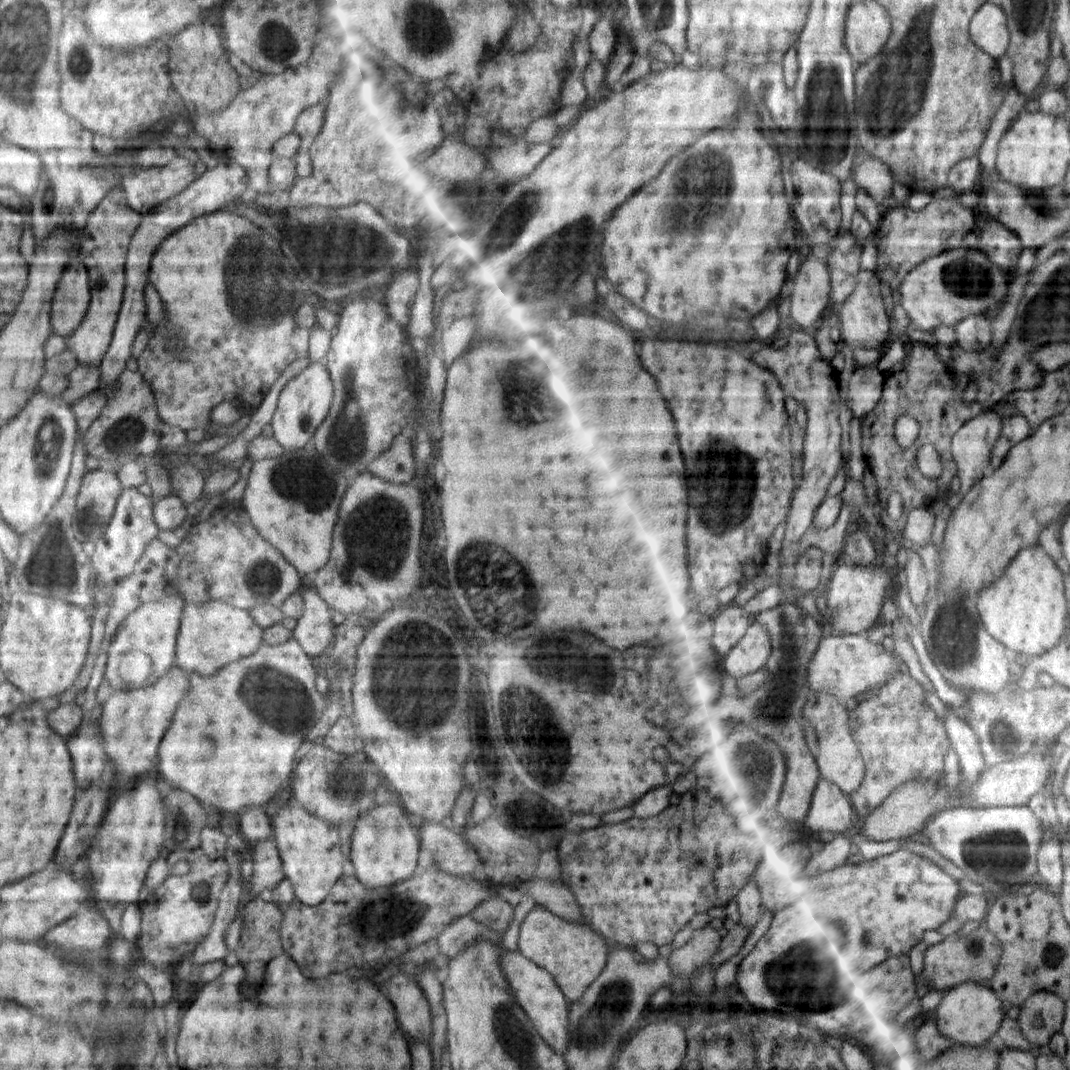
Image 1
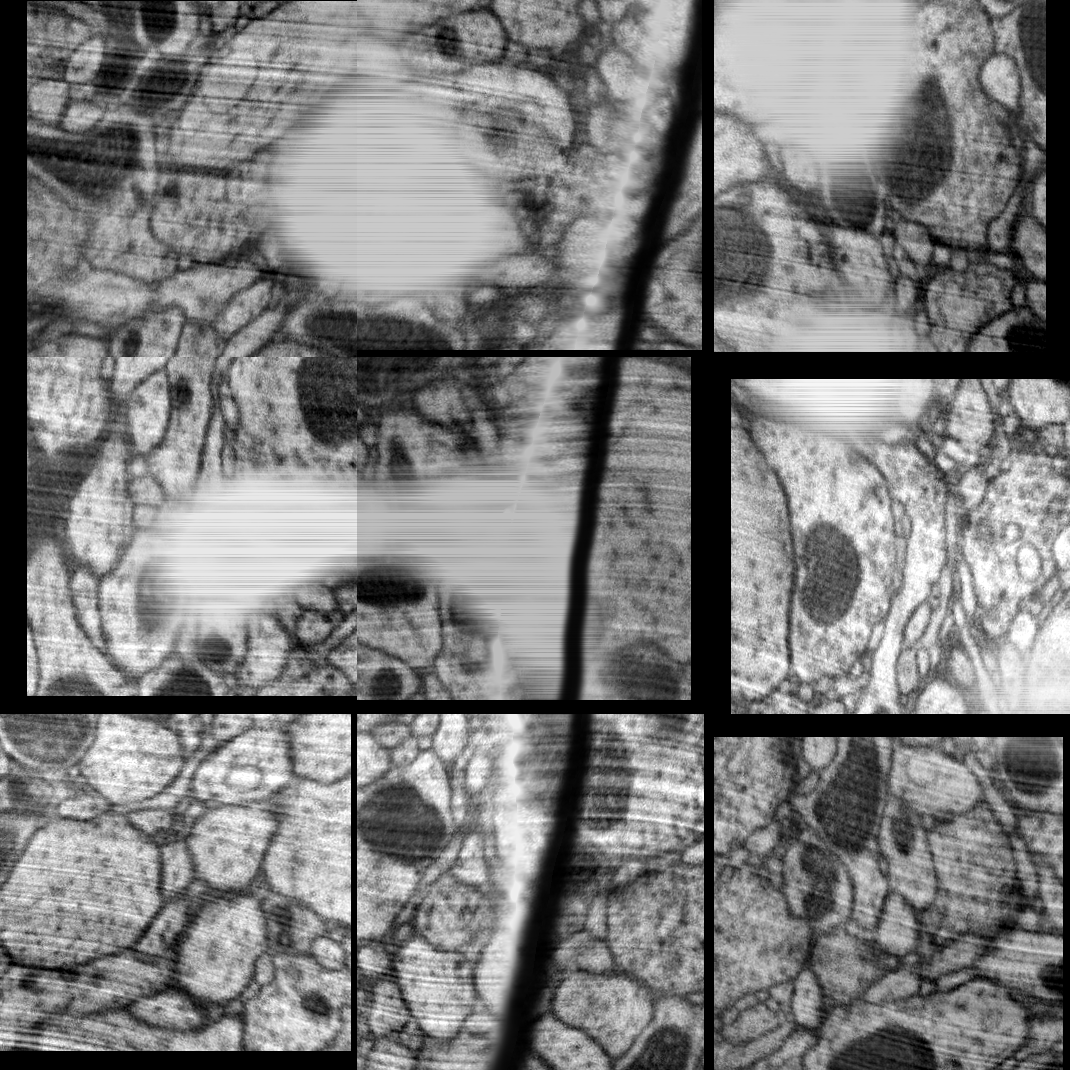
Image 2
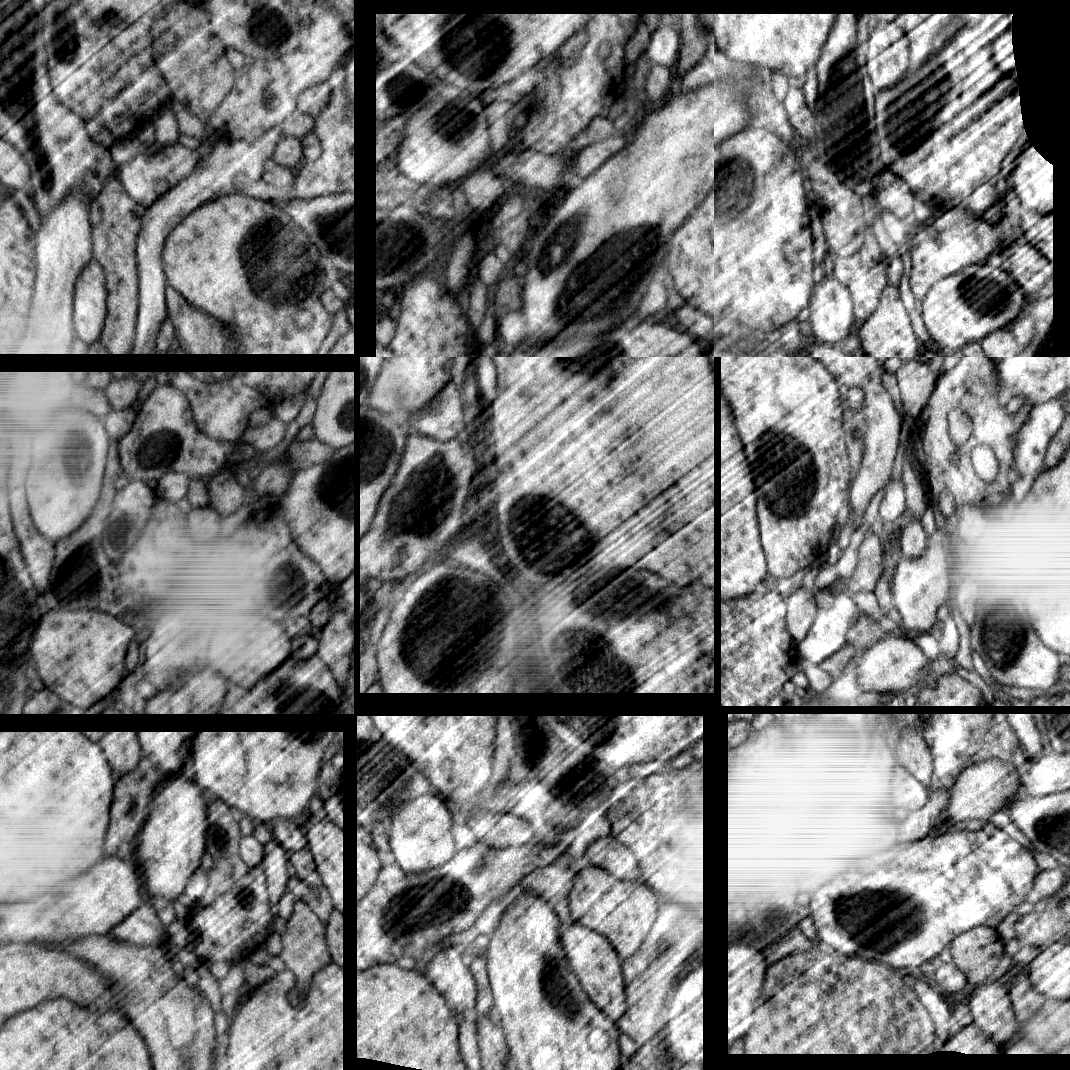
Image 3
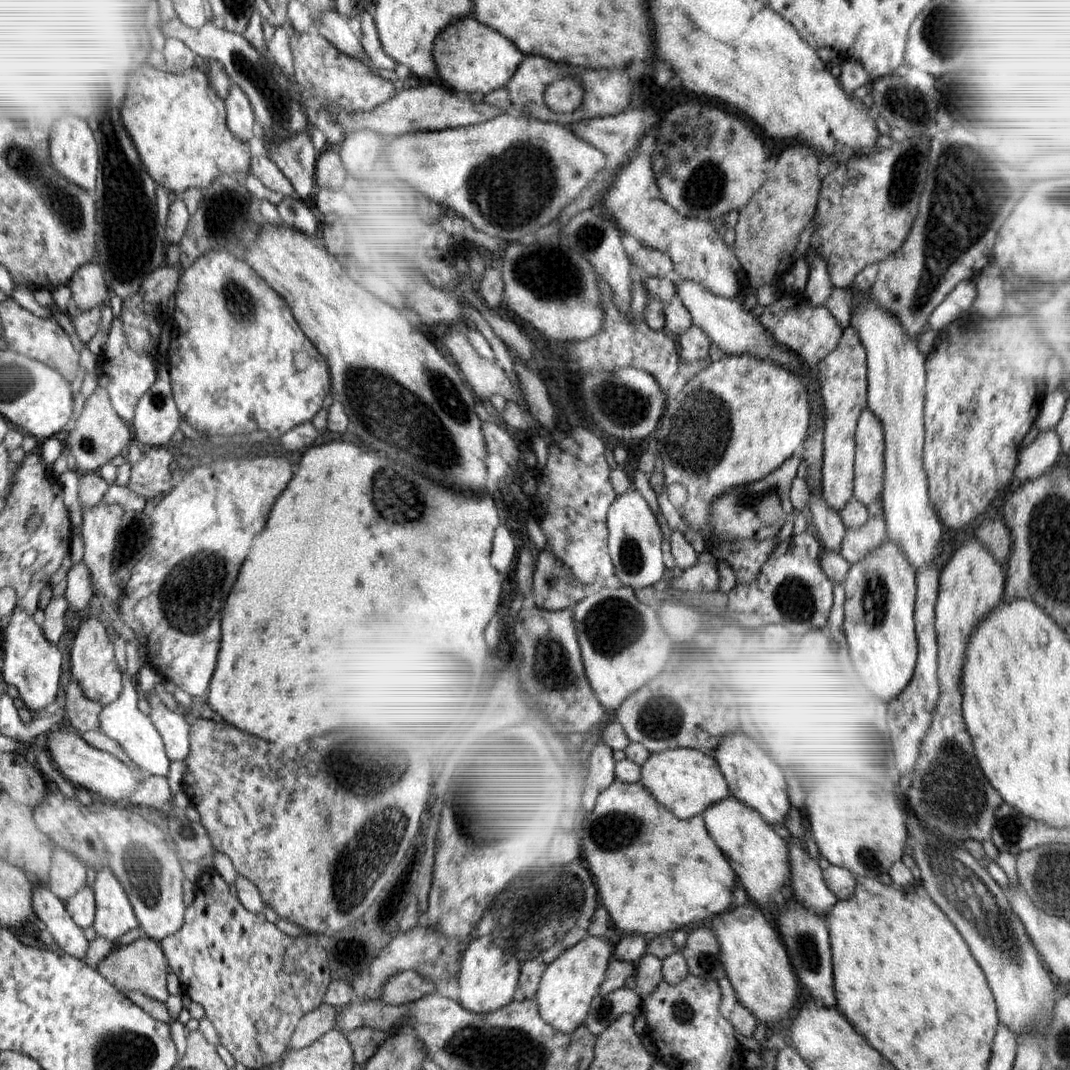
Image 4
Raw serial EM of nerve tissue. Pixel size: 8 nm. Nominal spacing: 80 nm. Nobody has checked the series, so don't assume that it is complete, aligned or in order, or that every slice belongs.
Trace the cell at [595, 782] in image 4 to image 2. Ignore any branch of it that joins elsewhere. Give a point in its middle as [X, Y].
[451, 738]

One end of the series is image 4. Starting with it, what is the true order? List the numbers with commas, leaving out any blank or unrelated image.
4, 3, 1, 2

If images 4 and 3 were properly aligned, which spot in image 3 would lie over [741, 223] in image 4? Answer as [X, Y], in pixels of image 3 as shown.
[223, 65]

